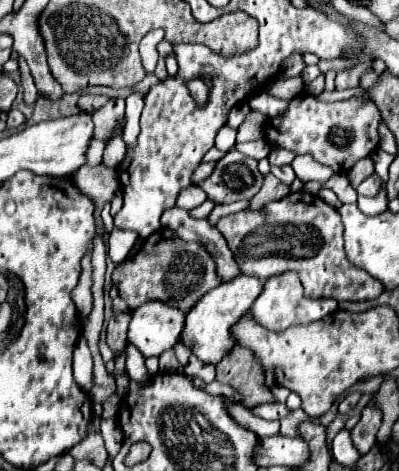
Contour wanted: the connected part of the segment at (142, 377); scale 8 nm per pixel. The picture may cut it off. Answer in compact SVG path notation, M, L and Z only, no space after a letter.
M132 345L126 347L126 353L128 353L128 361L126 361L126 371L128 375L136 381L136 383L148 383L150 379L150 373L144 365L144 355L140 355L140 351Z

